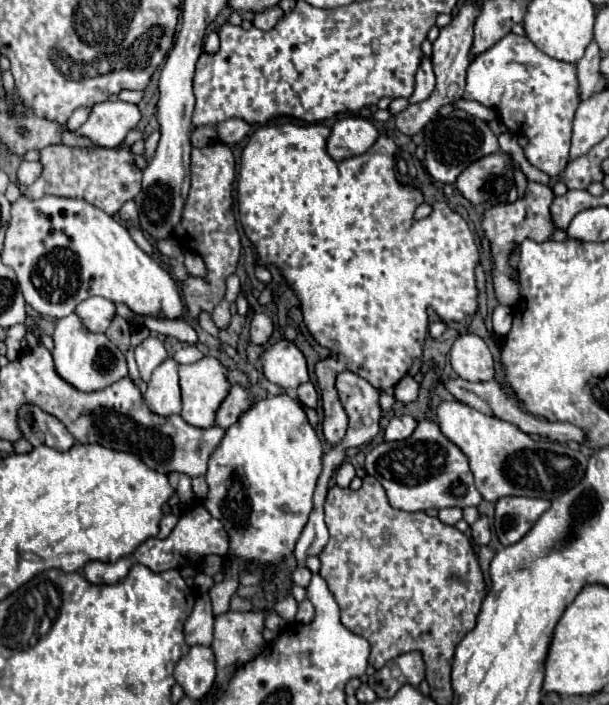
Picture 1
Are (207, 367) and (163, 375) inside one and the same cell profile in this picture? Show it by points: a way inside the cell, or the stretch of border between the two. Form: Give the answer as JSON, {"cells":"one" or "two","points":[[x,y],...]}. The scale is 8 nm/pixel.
{"cells":"two","points":[[179,365],[178,376],[182,399],[182,409],[179,414]]}

